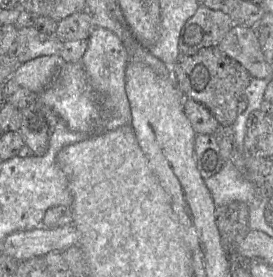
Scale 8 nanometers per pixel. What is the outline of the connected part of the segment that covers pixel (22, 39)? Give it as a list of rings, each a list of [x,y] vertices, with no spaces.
[[[35,27],[18,29],[16,59],[23,64],[40,56],[60,55],[63,41],[57,35],[40,32]]]

